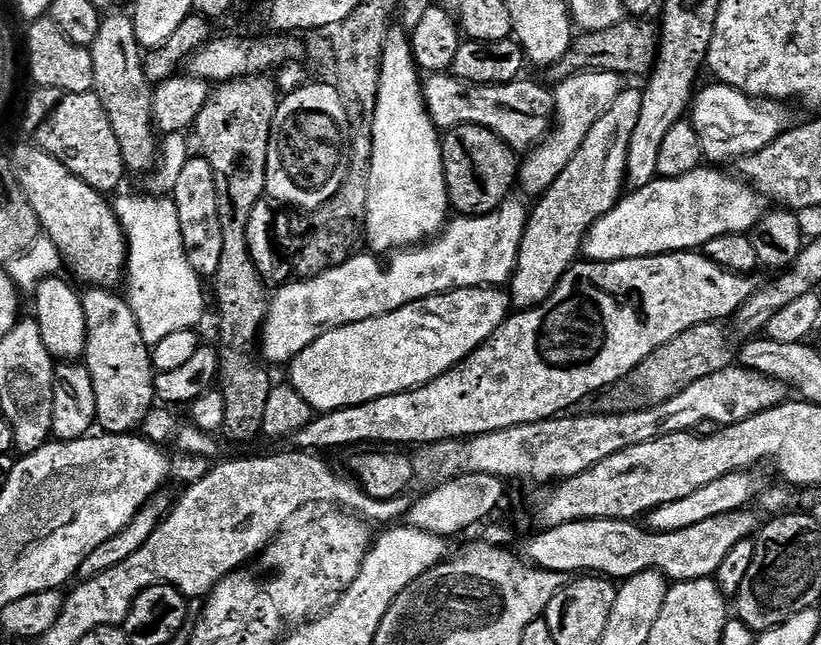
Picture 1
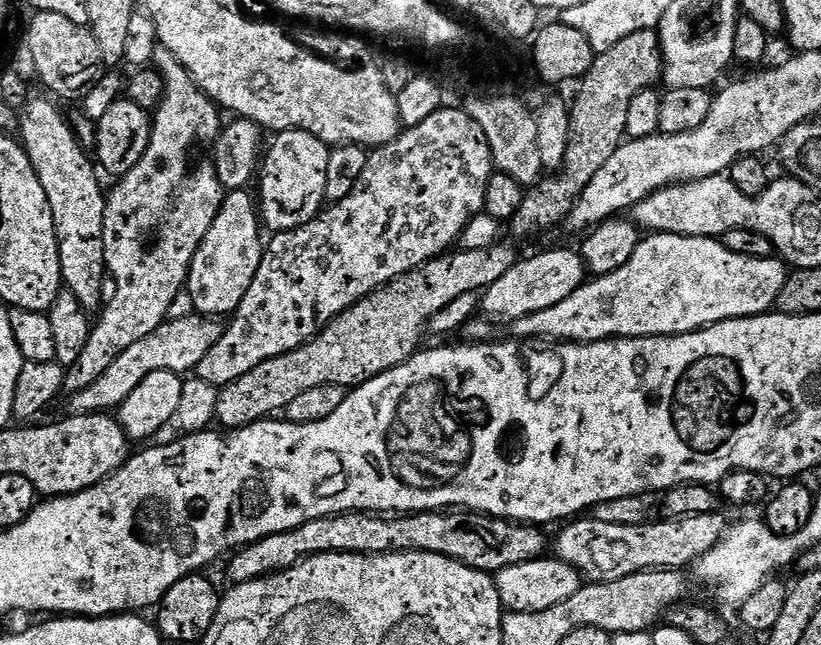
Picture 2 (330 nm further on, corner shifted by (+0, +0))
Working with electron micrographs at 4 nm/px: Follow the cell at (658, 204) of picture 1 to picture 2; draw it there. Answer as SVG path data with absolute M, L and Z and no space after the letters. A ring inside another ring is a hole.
M556 248L553 252L540 252L529 260L521 259L513 268L506 270L498 282L488 287L482 296L482 312L488 318L497 316L500 320L515 322L538 310L546 310L546 306L562 302L562 298L570 298L570 294L574 294L585 280L586 265L579 251Z

